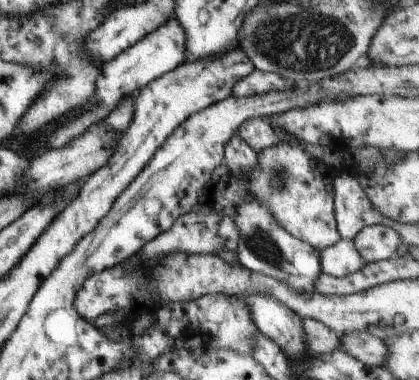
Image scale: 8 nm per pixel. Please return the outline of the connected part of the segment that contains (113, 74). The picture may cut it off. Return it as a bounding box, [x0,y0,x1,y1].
[49,16,186,148]

